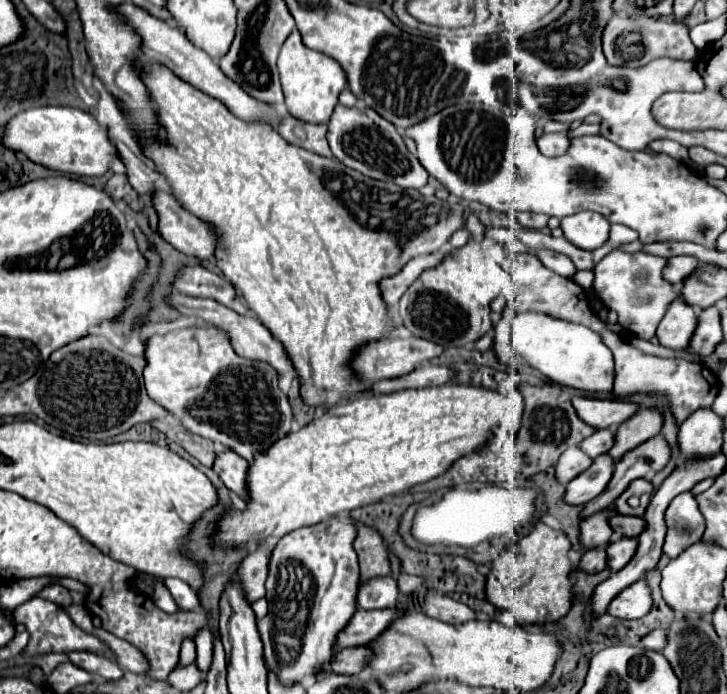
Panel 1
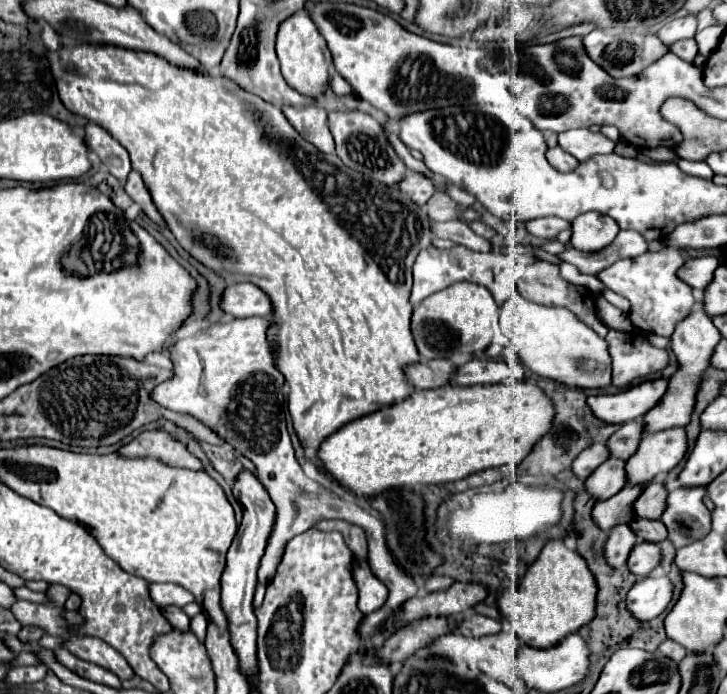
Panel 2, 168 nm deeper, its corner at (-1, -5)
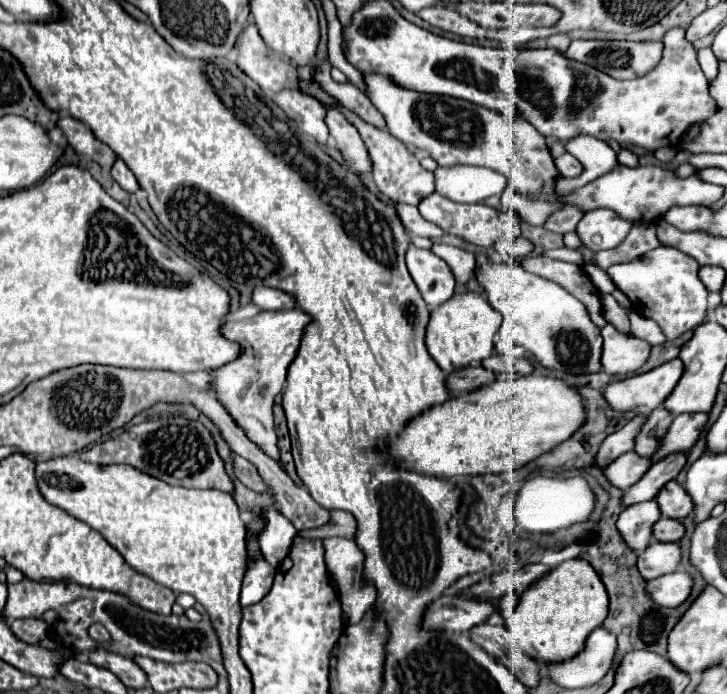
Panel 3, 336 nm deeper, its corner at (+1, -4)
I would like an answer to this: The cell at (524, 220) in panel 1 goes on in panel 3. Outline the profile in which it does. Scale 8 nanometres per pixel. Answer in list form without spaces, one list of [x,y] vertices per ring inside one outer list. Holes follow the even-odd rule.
[[[566,206],[558,212],[554,212],[546,222],[544,222],[544,228],[550,230],[550,232],[556,232],[556,234],[566,234],[566,232],[574,232],[576,230],[576,224],[580,222],[584,214],[574,208],[574,206]]]

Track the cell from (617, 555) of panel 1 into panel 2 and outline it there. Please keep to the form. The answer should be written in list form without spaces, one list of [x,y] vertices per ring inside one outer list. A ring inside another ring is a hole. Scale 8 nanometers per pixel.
[[[640,543],[634,547],[634,551],[630,553],[628,559],[628,569],[638,575],[638,577],[646,577],[654,567],[658,567],[662,561],[662,549],[656,543]]]

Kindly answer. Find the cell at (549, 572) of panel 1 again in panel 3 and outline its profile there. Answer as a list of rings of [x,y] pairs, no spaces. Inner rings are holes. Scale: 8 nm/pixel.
[[[572,558],[554,566],[532,590],[526,590],[506,618],[506,628],[524,654],[538,662],[562,662],[576,656],[586,636],[608,614],[608,594],[596,570],[584,558]]]

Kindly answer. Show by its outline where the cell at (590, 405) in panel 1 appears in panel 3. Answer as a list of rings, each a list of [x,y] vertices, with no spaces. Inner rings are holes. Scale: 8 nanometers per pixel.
[[[674,358],[650,372],[612,382],[604,390],[604,398],[616,412],[636,412],[638,416],[646,416],[668,398],[682,376],[682,370],[682,362]]]

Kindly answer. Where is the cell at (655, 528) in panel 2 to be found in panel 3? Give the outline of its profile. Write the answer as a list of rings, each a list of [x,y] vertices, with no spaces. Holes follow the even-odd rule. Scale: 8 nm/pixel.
[[[662,516],[660,522],[656,522],[652,536],[656,540],[660,540],[660,538],[682,538],[684,536],[684,526],[678,520],[672,520],[672,518],[664,518]]]

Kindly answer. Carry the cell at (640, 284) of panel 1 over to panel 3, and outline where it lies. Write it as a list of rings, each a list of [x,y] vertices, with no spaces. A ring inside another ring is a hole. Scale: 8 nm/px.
[[[658,246],[642,258],[614,264],[606,272],[616,288],[620,288],[630,298],[634,312],[656,320],[666,340],[674,340],[680,334],[702,324],[708,290],[698,278],[698,262],[688,254],[682,254],[672,246]]]

